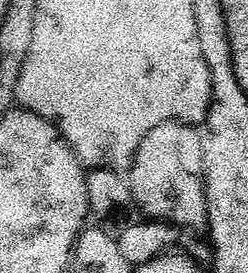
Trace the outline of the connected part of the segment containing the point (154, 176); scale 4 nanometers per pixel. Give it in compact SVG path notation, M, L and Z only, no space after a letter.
M164 122L163 125L159 125L158 128L153 129L147 134L143 140L143 144L140 145L140 148L137 149L135 154L135 159L131 163L129 170L131 174L128 178L127 176L127 188L129 191L129 196L131 196L134 202L137 204L140 214L144 219L150 221L161 221L163 223L168 223L170 225L179 227L180 229L187 228L193 232L201 233L208 227L208 206L205 204L205 146L204 146L204 137L199 134L201 133L196 127L191 127L183 125L180 122Z

